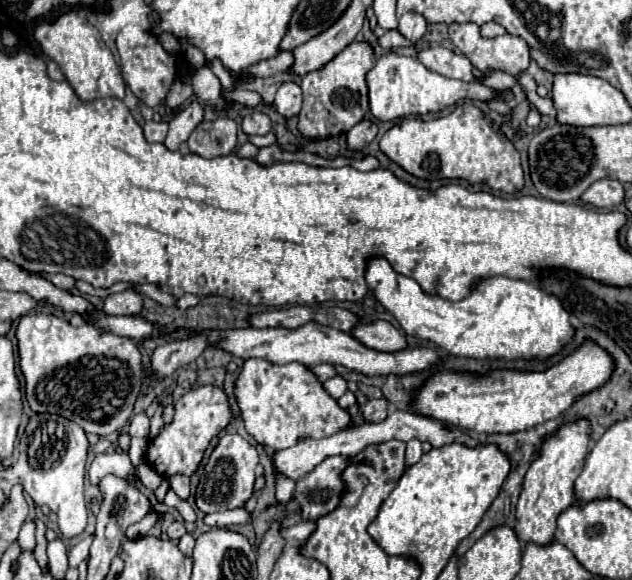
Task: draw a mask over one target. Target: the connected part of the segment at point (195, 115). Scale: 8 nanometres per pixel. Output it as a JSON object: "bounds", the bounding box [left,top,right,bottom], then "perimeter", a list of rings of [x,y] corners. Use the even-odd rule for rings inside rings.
{"bounds":[164,101,204,151],"perimeter":[[[192,101],[184,111],[180,111],[170,121],[170,129],[168,129],[168,137],[164,139],[164,147],[170,149],[170,151],[178,151],[180,143],[184,143],[190,137],[190,133],[202,121],[202,117],[204,117],[202,105]]]}

